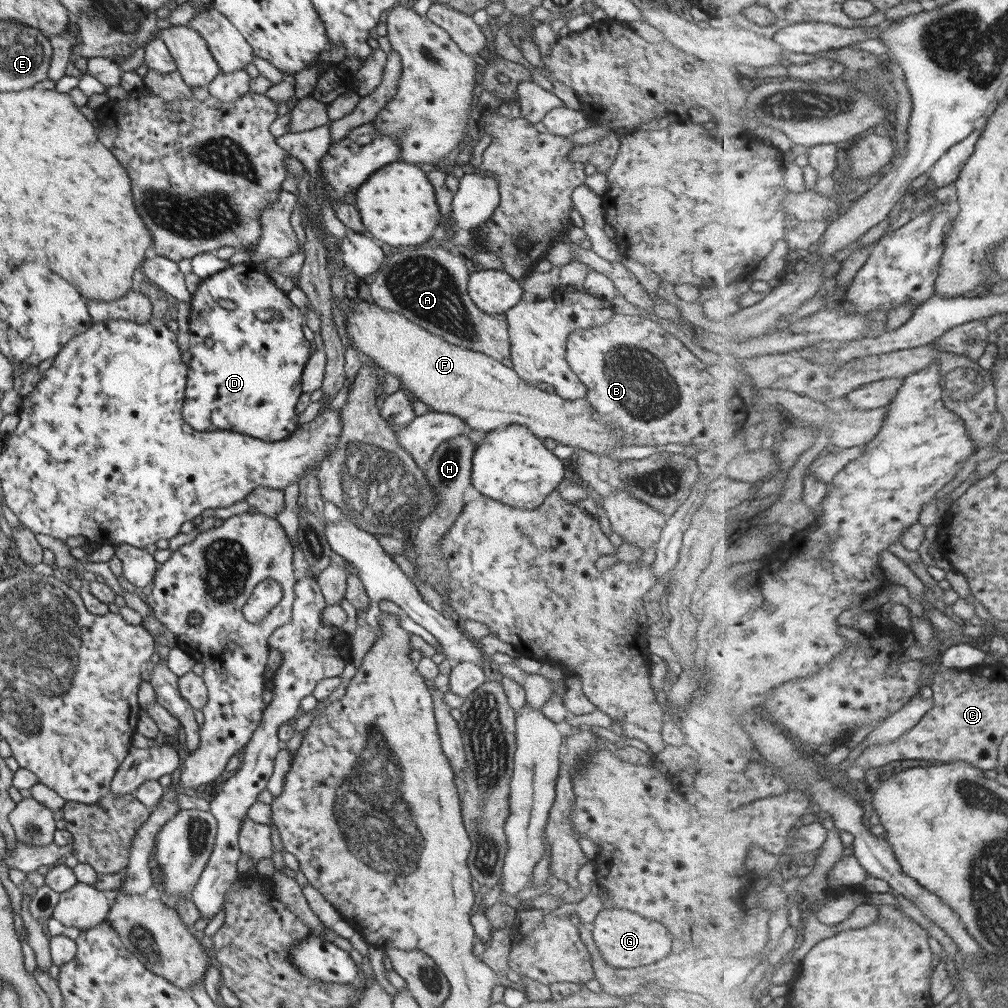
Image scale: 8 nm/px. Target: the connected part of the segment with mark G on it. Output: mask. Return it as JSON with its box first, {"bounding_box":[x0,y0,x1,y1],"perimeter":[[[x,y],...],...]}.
{"bounding_box":[590,908,671,968],"perimeter":[[[604,908],[592,920],[590,926],[593,942],[608,966],[635,968],[653,964],[665,958],[671,949],[670,931],[661,922],[648,920],[635,912],[623,908]]]}

